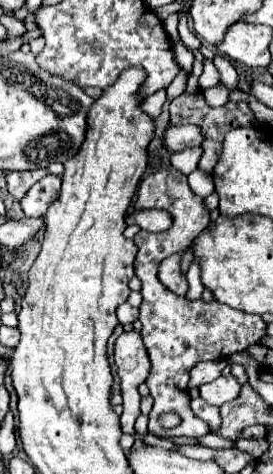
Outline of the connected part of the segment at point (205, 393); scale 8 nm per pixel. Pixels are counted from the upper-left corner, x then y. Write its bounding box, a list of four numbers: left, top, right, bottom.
[199,375,241,405]

